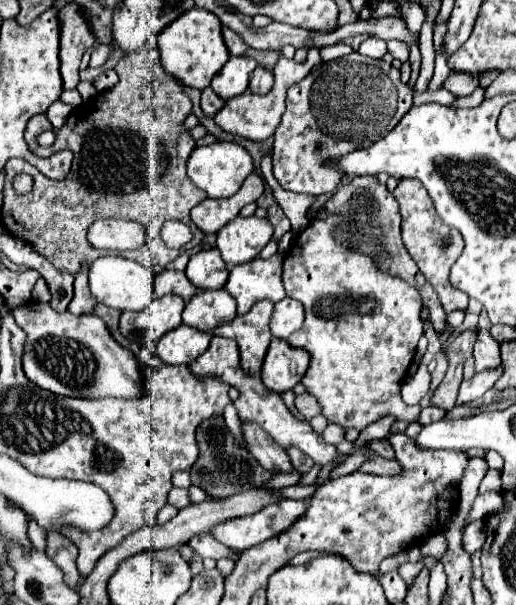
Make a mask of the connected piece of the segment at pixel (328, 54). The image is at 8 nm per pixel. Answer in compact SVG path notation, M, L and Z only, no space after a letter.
M339 42L339 44L321 47L319 51L324 62L328 62L352 53L353 49L346 44Z

